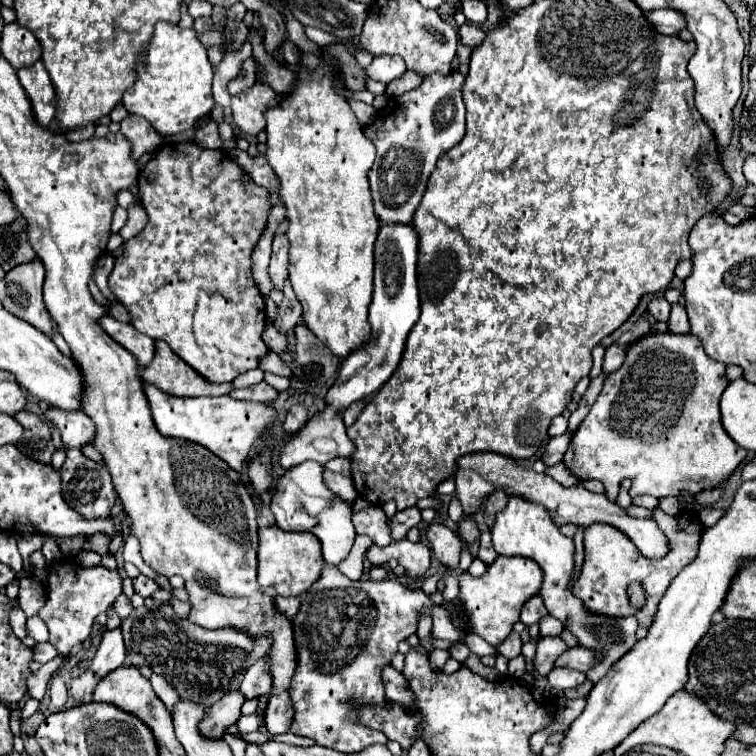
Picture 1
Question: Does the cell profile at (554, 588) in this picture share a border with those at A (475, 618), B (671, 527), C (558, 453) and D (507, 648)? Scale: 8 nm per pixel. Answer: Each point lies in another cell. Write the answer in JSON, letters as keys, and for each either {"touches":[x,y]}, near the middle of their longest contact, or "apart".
{"A":{"touches":[532,562]},"B":{"touches":[603,613]},"C":"apart","D":"apart"}

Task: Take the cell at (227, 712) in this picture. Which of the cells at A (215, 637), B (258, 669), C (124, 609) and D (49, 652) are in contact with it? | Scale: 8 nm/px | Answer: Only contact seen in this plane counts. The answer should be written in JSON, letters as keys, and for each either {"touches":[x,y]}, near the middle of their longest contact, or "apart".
{"A":{"touches":[220,699]},"B":{"touches":[241,694]},"C":"apart","D":"apart"}

